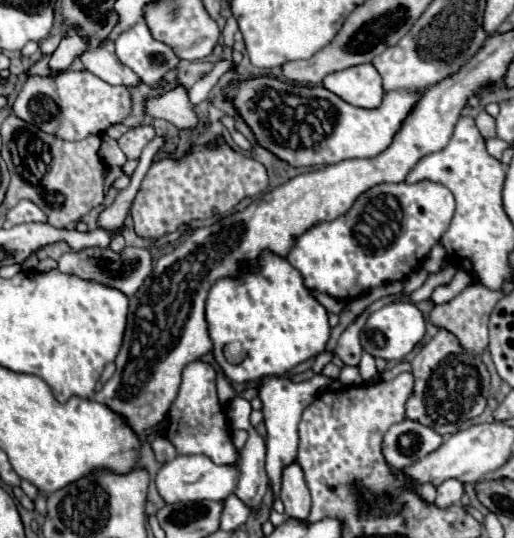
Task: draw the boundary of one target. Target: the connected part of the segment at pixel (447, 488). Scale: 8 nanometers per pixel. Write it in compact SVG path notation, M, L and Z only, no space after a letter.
M446 480L438 486L438 494L436 494L436 506L438 508L450 508L454 504L458 504L462 500L462 494L464 494L464 488L458 480Z

